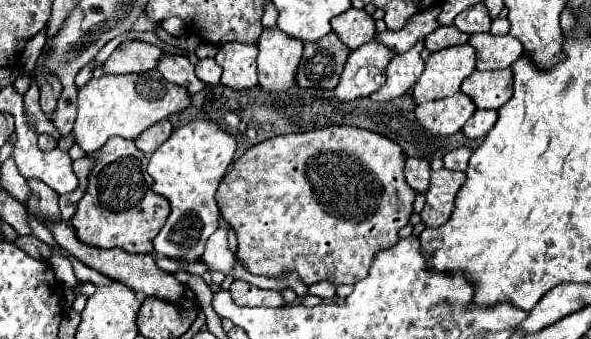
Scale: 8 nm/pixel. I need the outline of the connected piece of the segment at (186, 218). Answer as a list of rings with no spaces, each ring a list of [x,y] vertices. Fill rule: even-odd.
[[[198,119],[198,121],[190,121],[190,123],[174,129],[170,139],[166,139],[152,153],[150,163],[148,163],[148,175],[154,179],[152,189],[170,201],[170,215],[154,239],[156,253],[162,253],[166,257],[184,257],[190,263],[196,261],[204,253],[204,245],[206,245],[208,237],[218,229],[220,211],[218,211],[214,195],[216,195],[216,189],[218,189],[224,173],[228,171],[230,163],[234,161],[234,151],[236,151],[234,135],[226,133],[216,121],[212,123],[210,119]]]

